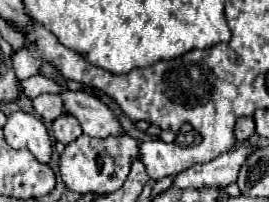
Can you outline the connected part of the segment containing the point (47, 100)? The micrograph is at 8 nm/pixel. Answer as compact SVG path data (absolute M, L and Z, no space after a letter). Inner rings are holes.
M45 93L33 99L33 107L35 107L35 113L41 115L45 121L55 121L63 113L63 99L61 95Z

